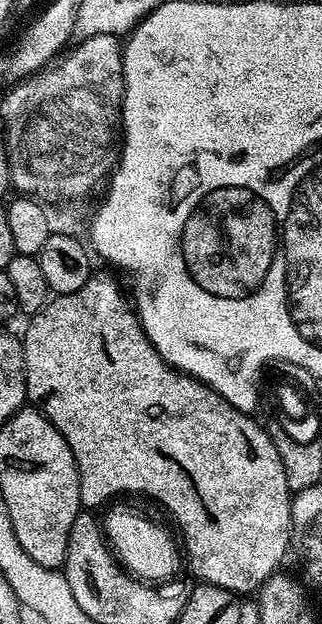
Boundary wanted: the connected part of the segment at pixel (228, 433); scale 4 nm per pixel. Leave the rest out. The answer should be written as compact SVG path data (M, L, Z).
M92 274L81 289L73 293L55 295L36 315L30 316L27 332L22 332L23 344L23 370L27 372L27 397L28 400L43 416L59 430L61 437L69 445L79 470L79 502L84 508L95 509L106 499L114 495L130 493L146 489L159 495L163 503L171 503L171 511L183 519L183 527L187 527L187 543L191 547L185 552L186 558L191 559L191 571L196 580L213 585L221 585L221 589L229 589L236 593L242 591L258 592L263 582L280 570L279 562L286 557L291 547L291 500L293 492L289 489L285 477L285 465L281 465L281 457L277 457L277 445L273 445L270 434L263 431L250 419L247 411L238 411L225 397L217 394L212 387L207 387L194 375L187 374L177 367L171 366L167 360L160 357L149 337L143 332L143 324L139 321L136 308L123 296L119 283L107 275Z

